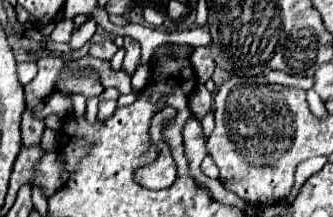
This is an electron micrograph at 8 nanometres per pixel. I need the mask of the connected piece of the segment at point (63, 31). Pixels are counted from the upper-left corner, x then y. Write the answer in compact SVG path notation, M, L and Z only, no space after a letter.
M62 20L56 23L56 27L47 39L59 43L69 43L74 31L73 20Z

